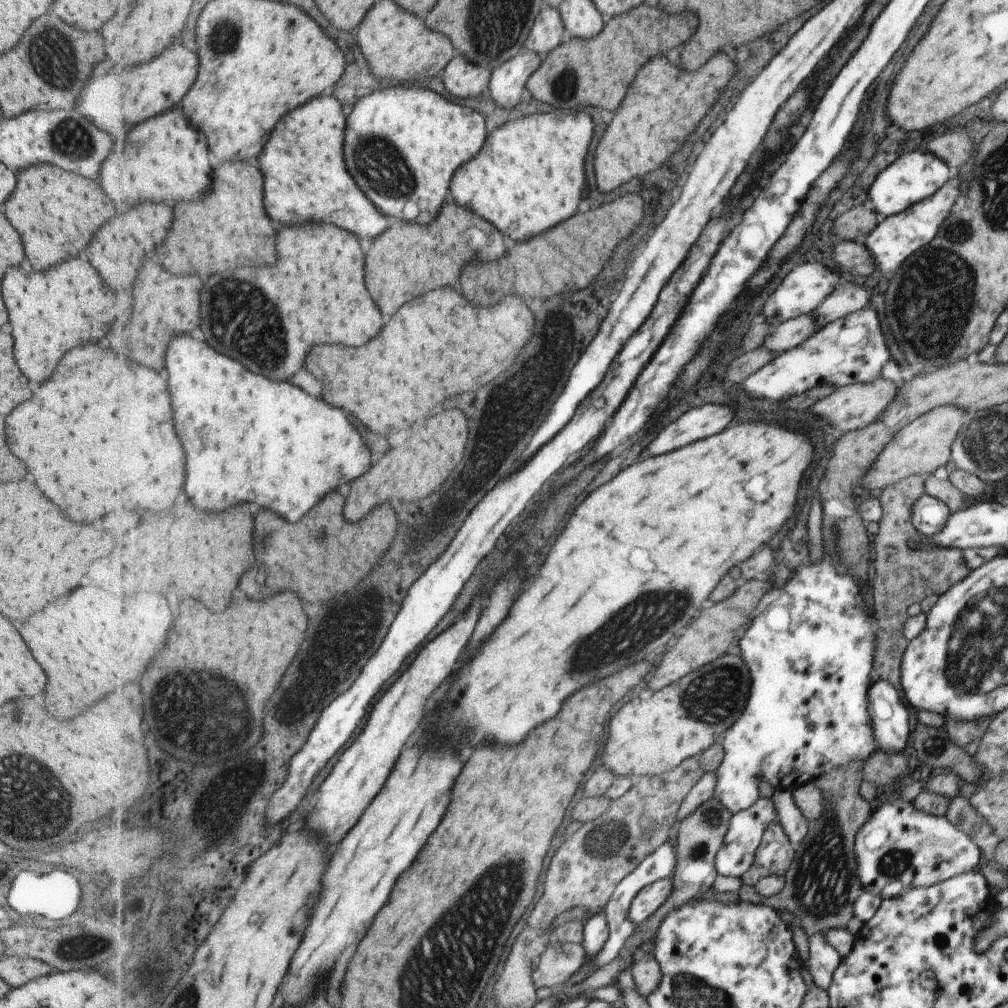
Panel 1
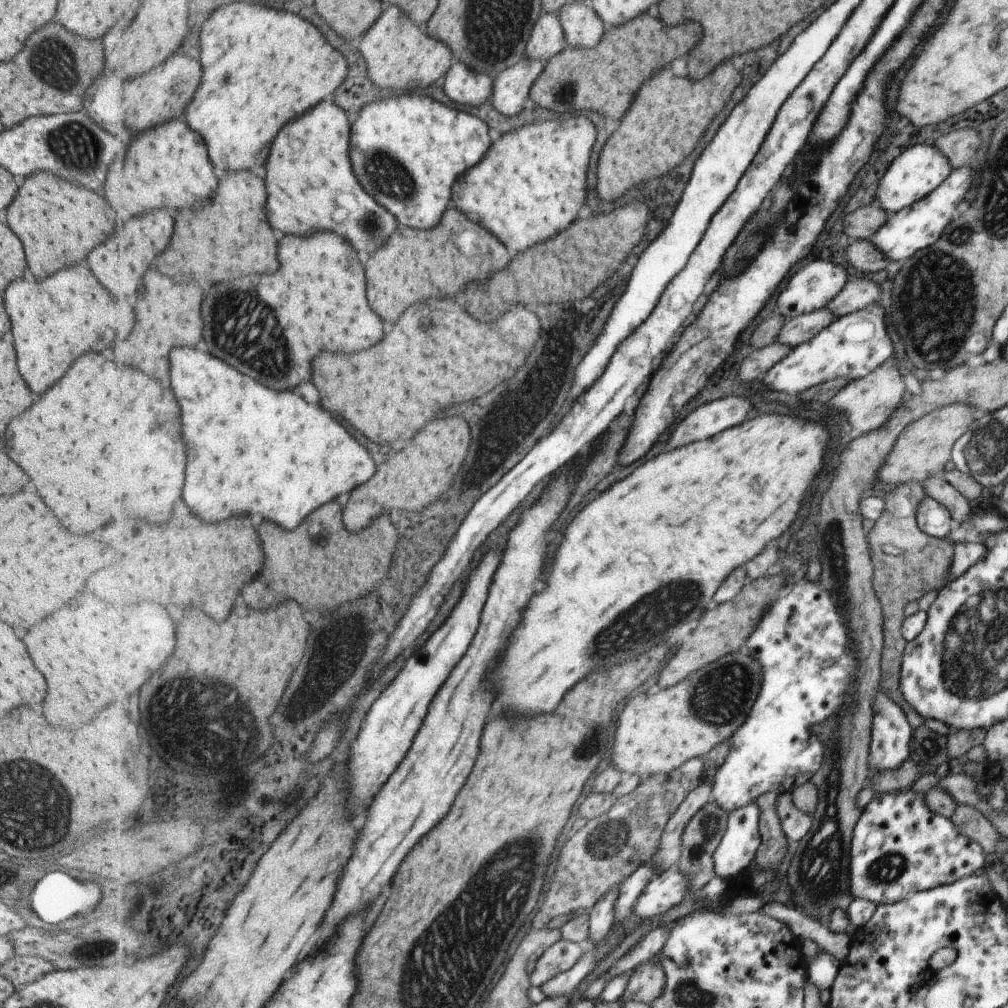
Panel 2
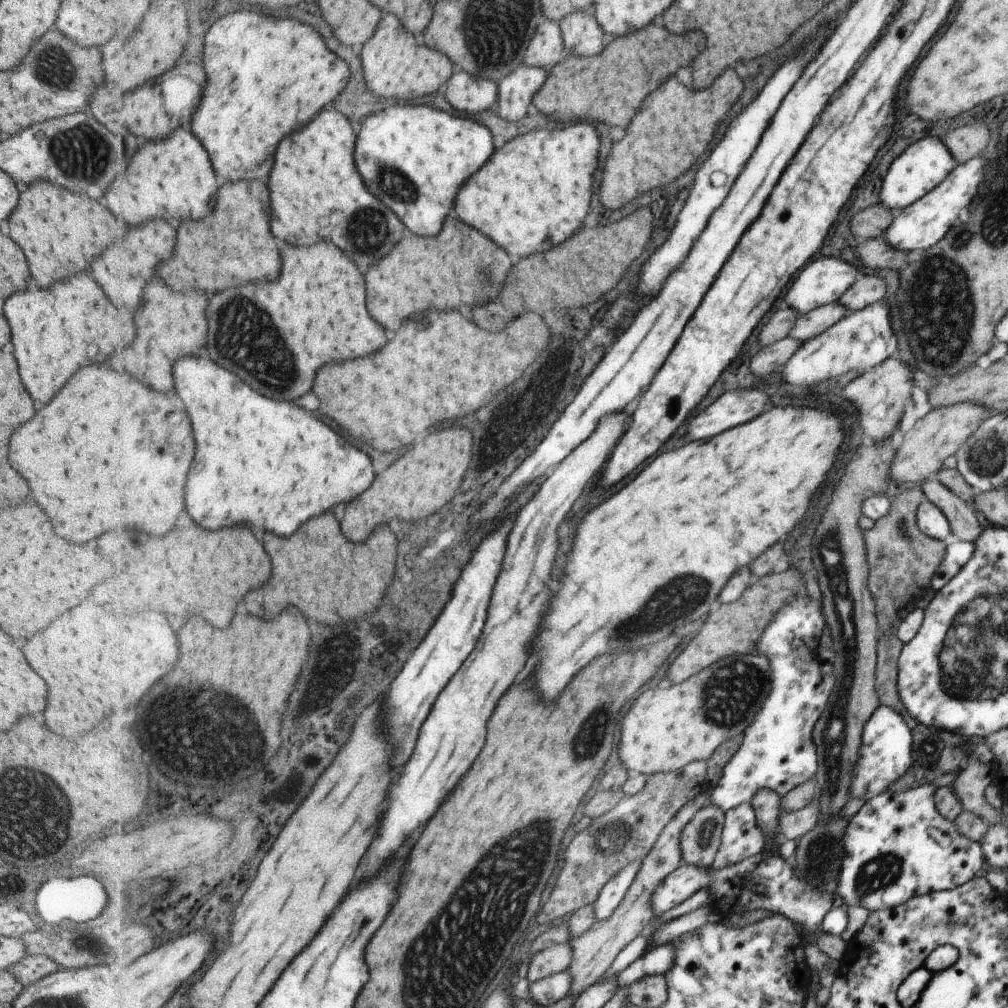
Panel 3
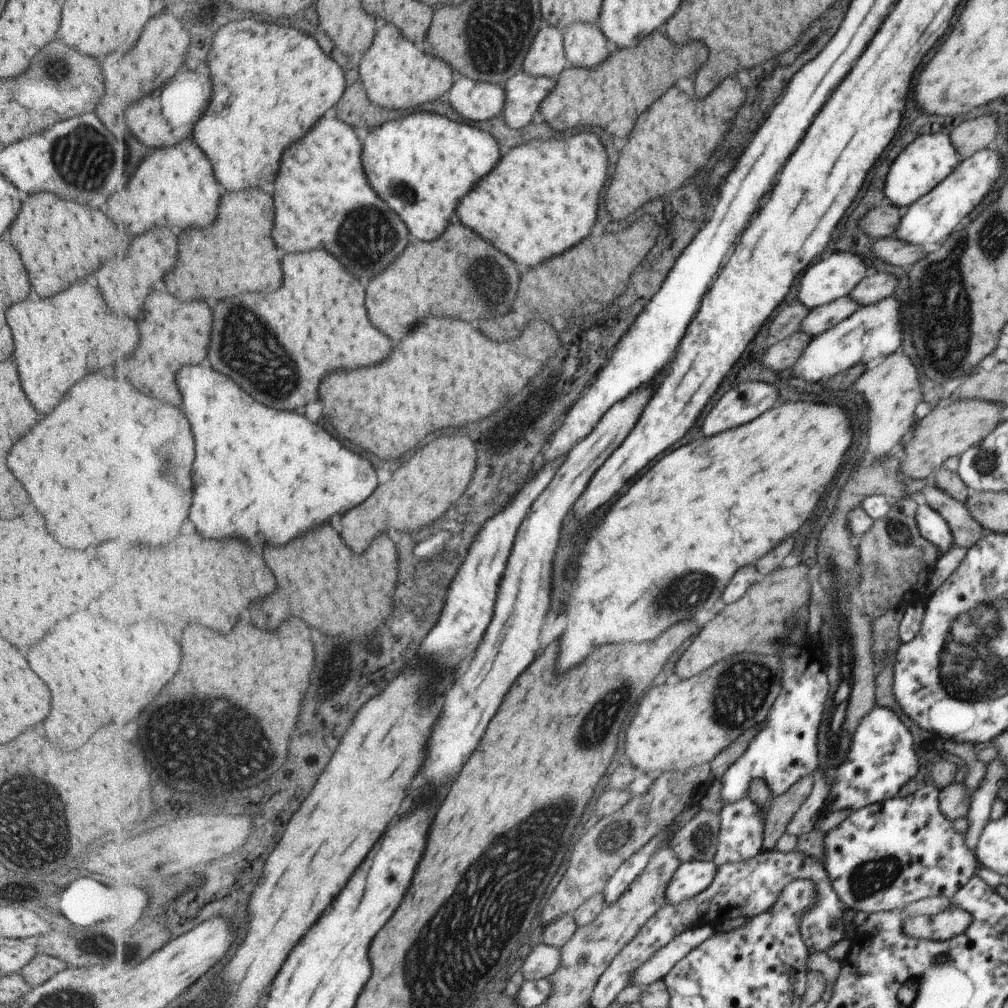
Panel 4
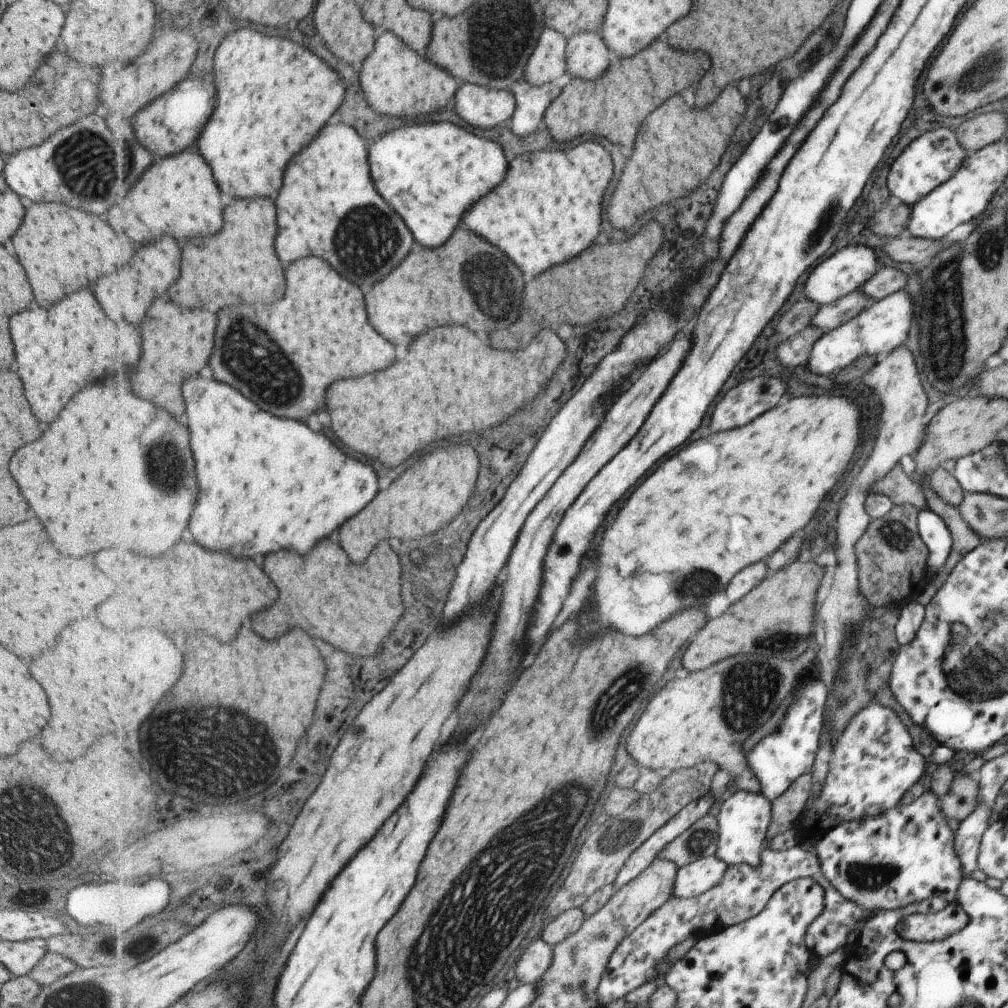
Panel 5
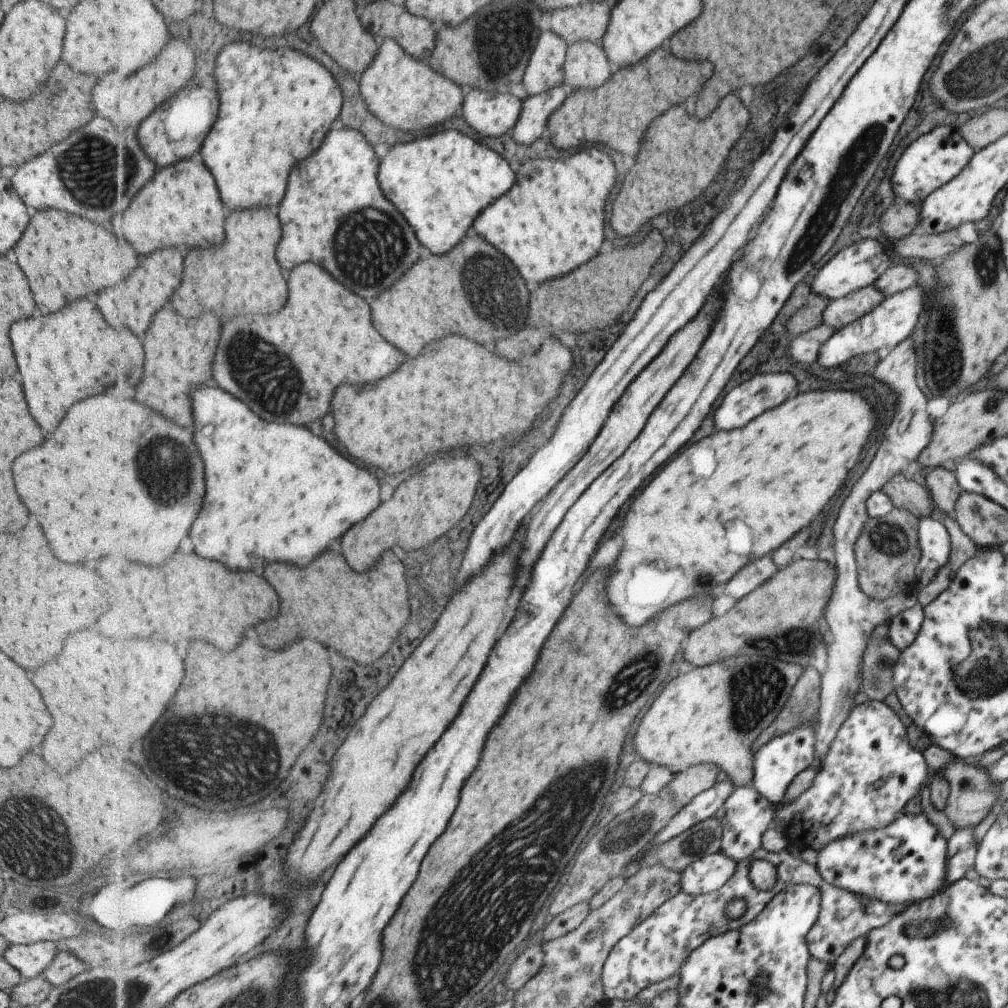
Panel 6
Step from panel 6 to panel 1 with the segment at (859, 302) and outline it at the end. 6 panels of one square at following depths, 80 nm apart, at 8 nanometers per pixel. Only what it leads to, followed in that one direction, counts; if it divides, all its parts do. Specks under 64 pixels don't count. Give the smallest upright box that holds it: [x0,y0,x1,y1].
[763,313,819,355]

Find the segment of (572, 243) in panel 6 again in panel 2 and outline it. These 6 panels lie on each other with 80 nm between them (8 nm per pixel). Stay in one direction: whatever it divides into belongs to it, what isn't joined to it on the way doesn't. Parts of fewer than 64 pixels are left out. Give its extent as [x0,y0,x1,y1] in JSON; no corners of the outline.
[452,112,597,252]

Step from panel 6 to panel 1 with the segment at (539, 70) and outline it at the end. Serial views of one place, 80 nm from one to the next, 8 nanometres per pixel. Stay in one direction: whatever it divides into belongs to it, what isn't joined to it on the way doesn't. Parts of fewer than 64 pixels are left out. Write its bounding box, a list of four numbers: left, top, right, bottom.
[525,5,568,57]

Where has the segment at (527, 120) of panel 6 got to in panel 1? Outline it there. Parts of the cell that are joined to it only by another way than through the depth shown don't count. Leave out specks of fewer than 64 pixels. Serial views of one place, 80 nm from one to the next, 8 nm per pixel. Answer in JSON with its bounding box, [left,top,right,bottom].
[490,49,544,109]

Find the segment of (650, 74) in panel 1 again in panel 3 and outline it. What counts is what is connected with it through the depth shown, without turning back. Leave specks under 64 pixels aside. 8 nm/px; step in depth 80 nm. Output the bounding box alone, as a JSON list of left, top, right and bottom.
[601,69,745,210]

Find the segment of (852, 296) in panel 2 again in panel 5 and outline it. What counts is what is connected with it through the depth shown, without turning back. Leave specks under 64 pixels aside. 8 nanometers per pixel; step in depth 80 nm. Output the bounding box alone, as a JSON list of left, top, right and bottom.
[859,266,907,301]

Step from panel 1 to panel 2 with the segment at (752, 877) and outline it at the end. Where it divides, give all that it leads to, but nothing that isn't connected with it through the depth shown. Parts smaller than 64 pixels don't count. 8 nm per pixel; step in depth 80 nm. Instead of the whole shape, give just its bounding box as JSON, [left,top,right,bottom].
[756,791,788,869]

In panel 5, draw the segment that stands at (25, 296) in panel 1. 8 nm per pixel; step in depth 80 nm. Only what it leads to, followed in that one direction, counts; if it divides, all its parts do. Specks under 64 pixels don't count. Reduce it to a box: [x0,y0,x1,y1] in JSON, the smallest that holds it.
[9,290,143,424]

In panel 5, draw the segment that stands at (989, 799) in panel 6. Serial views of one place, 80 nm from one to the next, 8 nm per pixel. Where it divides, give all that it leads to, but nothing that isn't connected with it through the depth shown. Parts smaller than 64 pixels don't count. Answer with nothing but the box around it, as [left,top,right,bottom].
[940,772,979,822]

